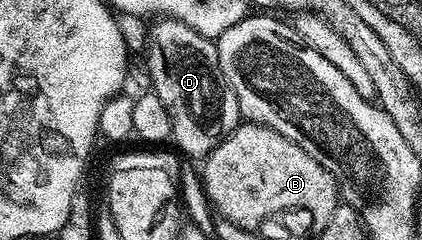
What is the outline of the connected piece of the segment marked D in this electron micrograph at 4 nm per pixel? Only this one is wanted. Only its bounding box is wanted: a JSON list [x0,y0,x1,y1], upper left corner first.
[145,16,241,160]

